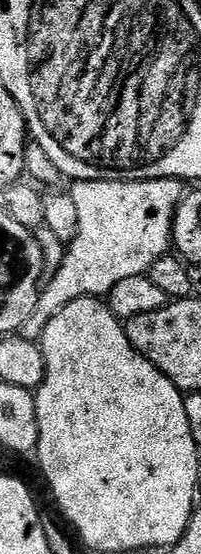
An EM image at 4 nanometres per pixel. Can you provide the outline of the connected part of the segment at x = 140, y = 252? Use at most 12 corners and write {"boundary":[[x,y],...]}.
{"boundary":[[174,177],[76,181],[79,230],[22,327],[38,342],[172,248]]}

